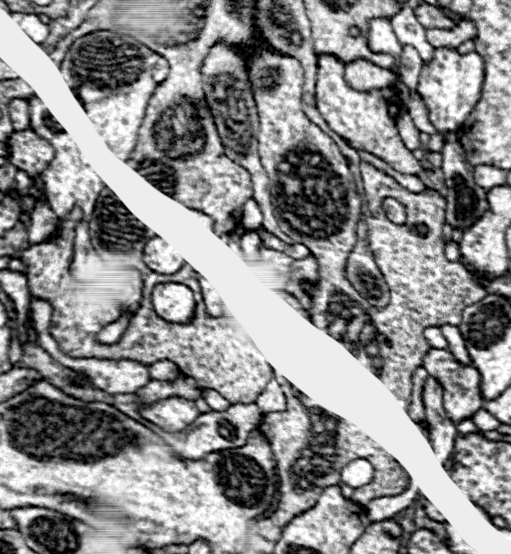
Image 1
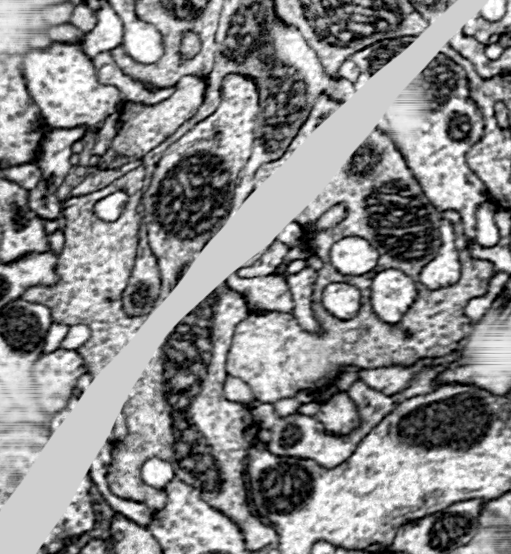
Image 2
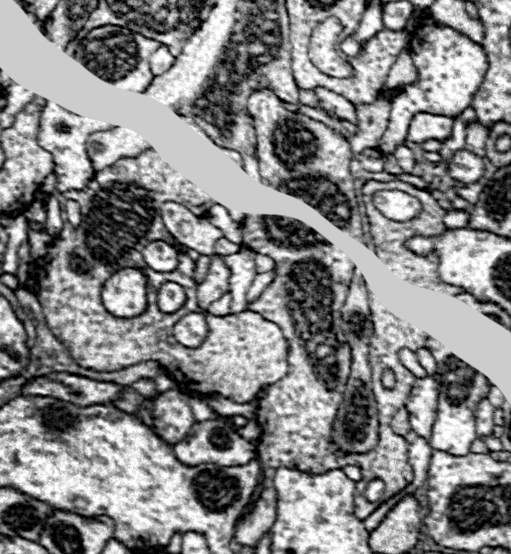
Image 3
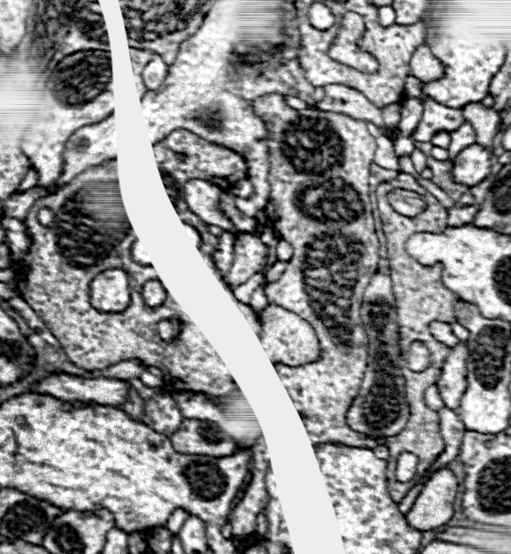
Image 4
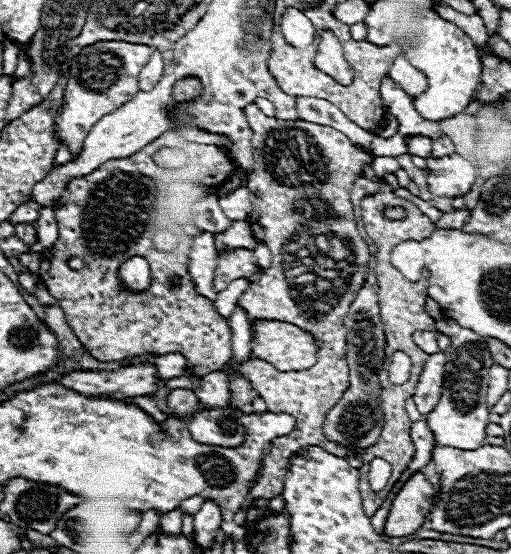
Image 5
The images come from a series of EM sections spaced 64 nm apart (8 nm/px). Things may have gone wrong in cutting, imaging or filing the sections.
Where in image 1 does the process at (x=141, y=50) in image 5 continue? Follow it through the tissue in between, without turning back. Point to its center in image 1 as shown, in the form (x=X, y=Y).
(x=101, y=93)

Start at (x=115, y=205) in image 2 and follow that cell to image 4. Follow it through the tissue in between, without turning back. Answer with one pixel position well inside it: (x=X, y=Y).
(x=409, y=204)

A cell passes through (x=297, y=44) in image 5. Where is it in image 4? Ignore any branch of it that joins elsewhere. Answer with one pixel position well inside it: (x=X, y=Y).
(x=320, y=17)

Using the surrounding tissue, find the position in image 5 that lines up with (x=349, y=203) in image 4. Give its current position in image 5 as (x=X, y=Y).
(x=330, y=212)

